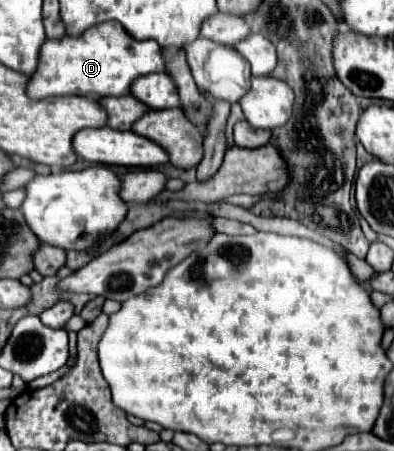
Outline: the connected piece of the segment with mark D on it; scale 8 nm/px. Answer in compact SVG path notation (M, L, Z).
M107 22L87 28L83 36L65 34L59 40L47 40L39 50L39 68L27 80L27 96L31 100L67 94L93 94L95 98L127 96L131 82L151 72L165 72L161 46L155 40L131 40L119 24Z

